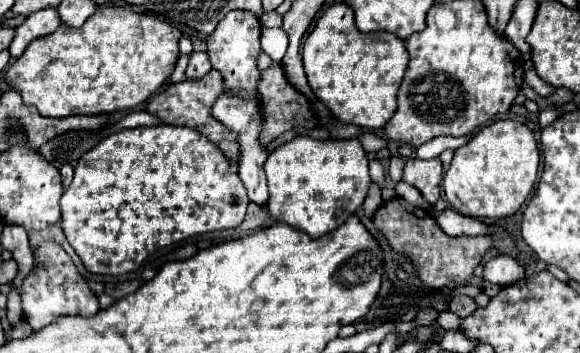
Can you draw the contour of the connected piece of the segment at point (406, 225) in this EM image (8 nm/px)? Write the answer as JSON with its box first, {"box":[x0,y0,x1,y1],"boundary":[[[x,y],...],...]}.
{"box":[374,196,494,288],"boundary":[[[396,196],[388,202],[384,202],[376,214],[374,224],[384,232],[384,236],[390,240],[392,248],[404,256],[412,258],[420,280],[428,288],[444,288],[448,282],[466,282],[474,268],[482,262],[484,254],[494,246],[494,240],[490,236],[448,236],[426,210],[410,206],[404,198]]]}

